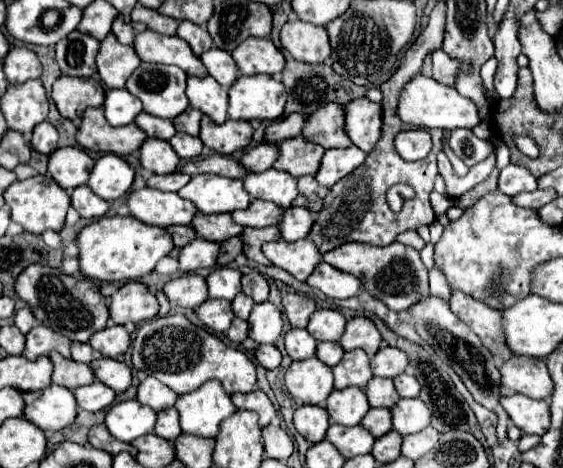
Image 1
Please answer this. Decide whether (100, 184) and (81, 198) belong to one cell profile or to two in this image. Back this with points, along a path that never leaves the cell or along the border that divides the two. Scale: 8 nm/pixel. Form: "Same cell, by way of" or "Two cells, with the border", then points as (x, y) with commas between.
Two cells, with the border (87, 185), (91, 187), (91, 190), (97, 196), (99, 196), (99, 198), (103, 198), (103, 200), (108, 200), (111, 202)

